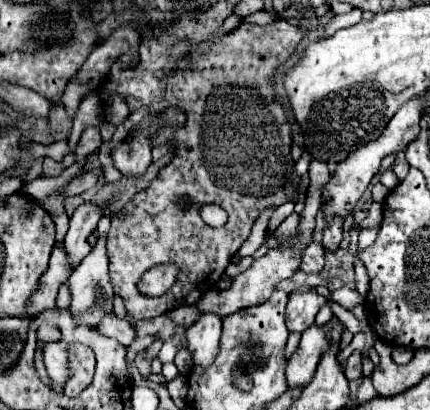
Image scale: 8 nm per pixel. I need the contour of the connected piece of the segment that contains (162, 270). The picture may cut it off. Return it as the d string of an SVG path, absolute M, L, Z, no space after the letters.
M155 265L147 271L147 283L141 283L139 289L147 297L159 297L161 293L167 293L171 285L179 277L177 265Z

